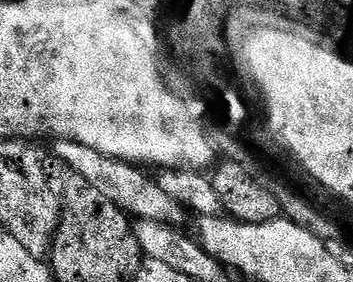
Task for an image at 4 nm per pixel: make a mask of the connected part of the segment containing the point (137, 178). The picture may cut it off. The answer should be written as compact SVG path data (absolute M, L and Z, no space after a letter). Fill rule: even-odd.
M61 139L51 144L52 151L59 162L70 165L78 177L82 177L93 189L98 189L106 201L113 203L117 209L135 220L164 222L166 225L179 228L186 218L186 212L174 197L169 197L162 190L162 185L155 178L147 175L147 170L141 169L135 163L128 163L124 159L115 159L109 155L98 153L98 149L90 149L90 145L82 145L78 141Z

